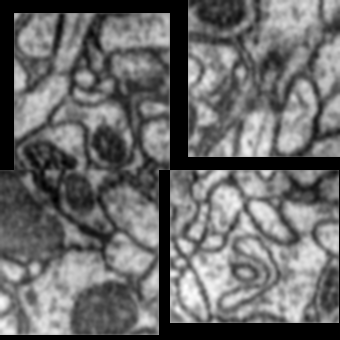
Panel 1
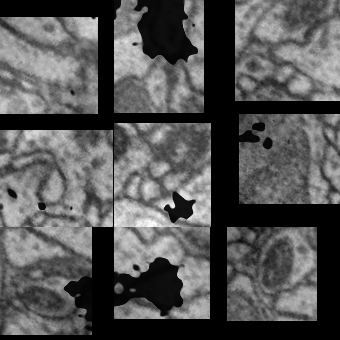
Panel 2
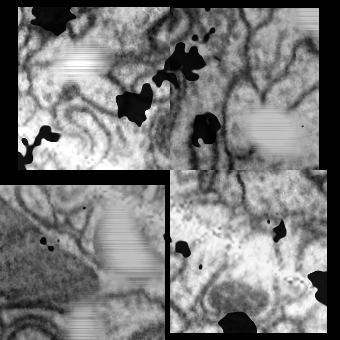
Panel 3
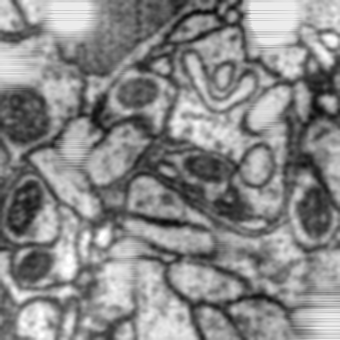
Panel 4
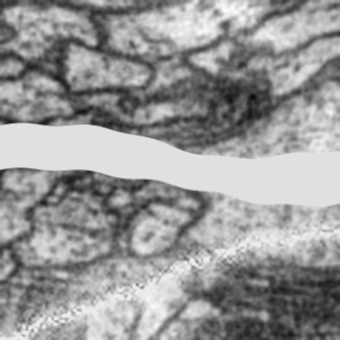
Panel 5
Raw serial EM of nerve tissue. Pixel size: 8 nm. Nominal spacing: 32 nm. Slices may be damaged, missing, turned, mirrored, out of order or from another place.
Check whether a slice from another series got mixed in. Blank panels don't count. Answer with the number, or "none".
5

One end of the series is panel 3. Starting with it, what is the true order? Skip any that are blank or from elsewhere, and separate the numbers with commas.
3, 4, 1, 2

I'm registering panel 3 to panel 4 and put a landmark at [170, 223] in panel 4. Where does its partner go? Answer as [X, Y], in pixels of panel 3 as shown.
[189, 162]

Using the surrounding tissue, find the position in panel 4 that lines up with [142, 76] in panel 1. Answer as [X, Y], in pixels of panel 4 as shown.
[105, 297]

